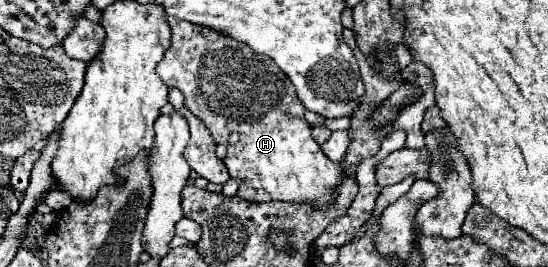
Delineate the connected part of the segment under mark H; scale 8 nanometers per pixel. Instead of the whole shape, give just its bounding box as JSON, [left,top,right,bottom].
[156,17,344,207]

